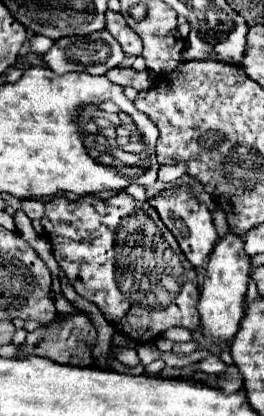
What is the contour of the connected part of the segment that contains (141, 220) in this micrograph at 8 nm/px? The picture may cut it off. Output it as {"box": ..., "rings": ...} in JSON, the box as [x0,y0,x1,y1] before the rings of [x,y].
{"box":[42,191,198,343],"rings":[[[120,191],[110,199],[82,195],[78,201],[68,201],[64,197],[56,197],[46,201],[44,205],[46,215],[42,217],[42,225],[46,229],[46,237],[52,243],[54,257],[60,263],[64,275],[68,277],[74,291],[80,297],[98,305],[106,321],[112,323],[120,333],[144,343],[154,341],[168,327],[178,325],[192,331],[198,327],[198,275],[180,251],[174,235],[162,223],[160,215],[148,215],[152,211],[148,203],[136,207],[136,199],[126,191]]]}

